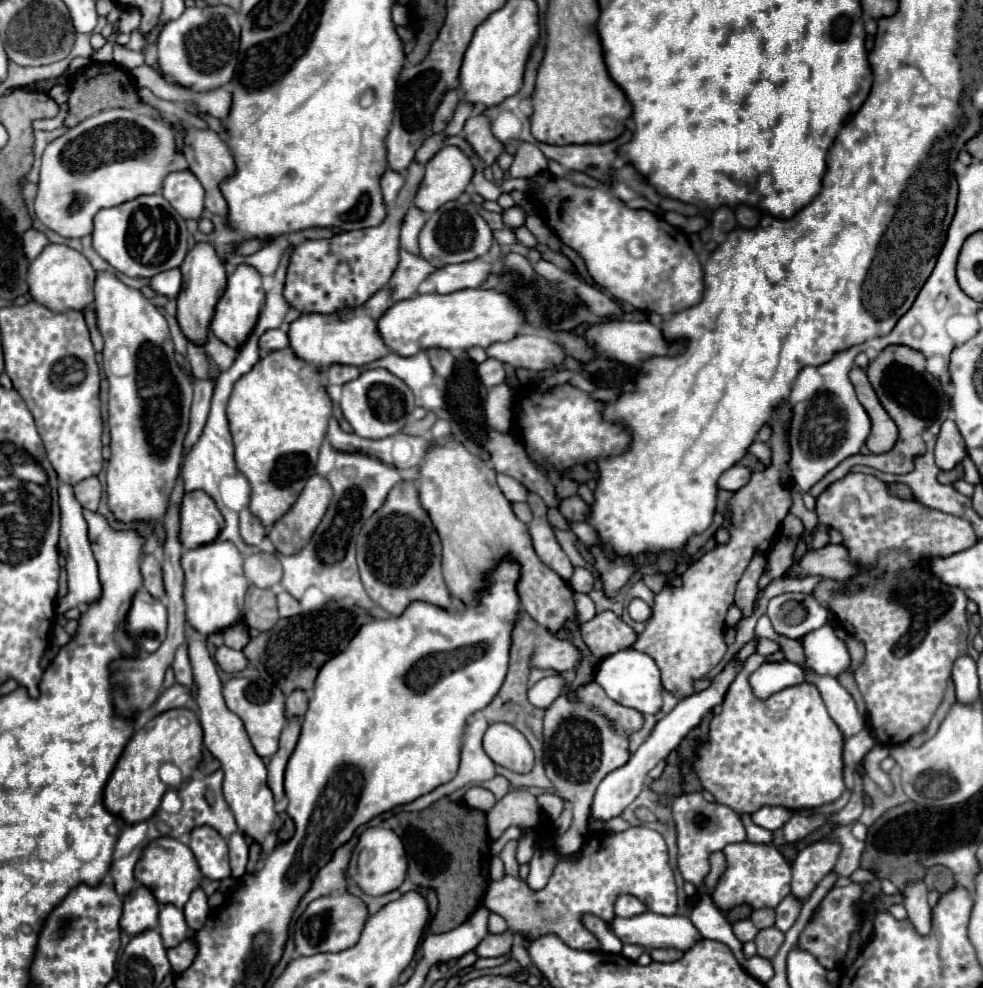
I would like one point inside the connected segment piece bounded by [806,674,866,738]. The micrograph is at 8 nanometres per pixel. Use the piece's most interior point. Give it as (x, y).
(842, 708)

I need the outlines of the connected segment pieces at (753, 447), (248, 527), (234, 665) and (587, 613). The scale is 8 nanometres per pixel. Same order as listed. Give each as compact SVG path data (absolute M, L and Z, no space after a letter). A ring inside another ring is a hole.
M754 440L754 442L750 444L748 452L750 452L750 454L754 454L762 464L770 462L770 448L768 448L764 442L760 442L760 440Z
M244 508L240 512L240 536L250 546L258 546L262 542L262 538L266 536L266 528L258 522L258 518L254 518L250 514L248 508Z
M220 646L214 654L214 660L218 662L218 666L224 670L224 672L242 672L246 666L248 666L248 660L242 652L238 650L230 650L228 646Z
M574 592L574 604L576 604L576 624L584 624L596 616L596 606L588 594Z

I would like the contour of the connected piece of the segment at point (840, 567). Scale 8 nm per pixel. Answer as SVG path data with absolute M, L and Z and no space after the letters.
M824 546L820 550L808 550L798 562L794 562L786 576L790 578L806 578L806 576L822 576L822 578L836 578L848 580L854 574L854 568L848 560L846 548L838 546Z

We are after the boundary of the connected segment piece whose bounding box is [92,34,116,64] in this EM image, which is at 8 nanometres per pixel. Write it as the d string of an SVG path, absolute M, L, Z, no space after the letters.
M112 34L110 38L108 38L108 42L106 42L106 46L104 48L100 48L100 50L96 50L94 52L94 56L92 56L92 60L94 62L102 62L102 64L108 64L108 62L112 62L112 44L116 42L116 34Z

